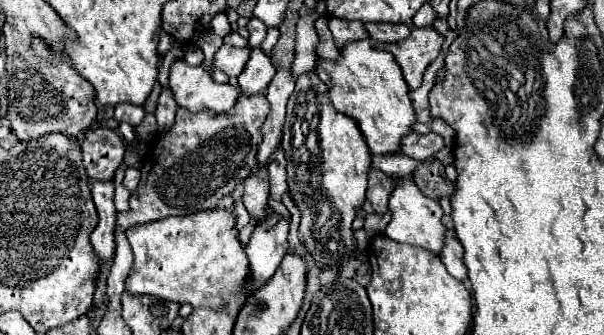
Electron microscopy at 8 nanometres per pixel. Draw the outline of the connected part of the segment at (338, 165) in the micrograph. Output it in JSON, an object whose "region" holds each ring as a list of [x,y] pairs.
{"region":[[[316,72],[302,74],[296,80],[296,88],[288,98],[288,112],[286,112],[286,124],[284,124],[284,136],[282,136],[282,148],[286,152],[286,172],[288,172],[288,190],[292,194],[292,200],[302,212],[300,220],[300,238],[304,240],[310,256],[322,266],[340,266],[342,256],[354,254],[354,232],[352,232],[352,220],[356,218],[356,208],[362,206],[366,200],[366,186],[368,186],[368,170],[370,170],[370,148],[366,142],[362,142],[362,134],[358,134],[358,126],[350,122],[344,114],[336,112],[330,98],[328,88],[318,80]]]}

